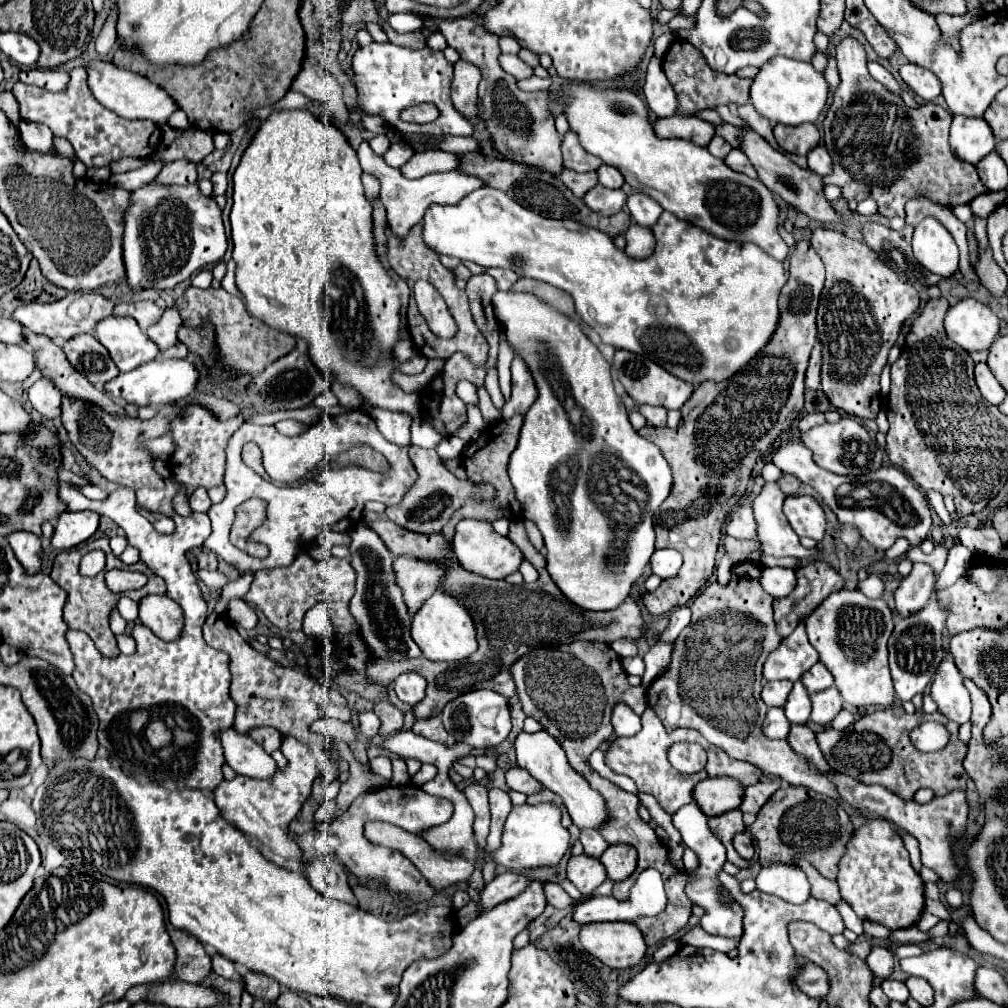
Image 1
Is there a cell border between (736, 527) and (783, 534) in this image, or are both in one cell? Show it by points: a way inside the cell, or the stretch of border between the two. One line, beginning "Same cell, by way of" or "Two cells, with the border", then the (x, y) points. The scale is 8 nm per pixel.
Two cells, with the border (751, 503), (754, 510), (754, 519), (757, 521), (756, 539)

